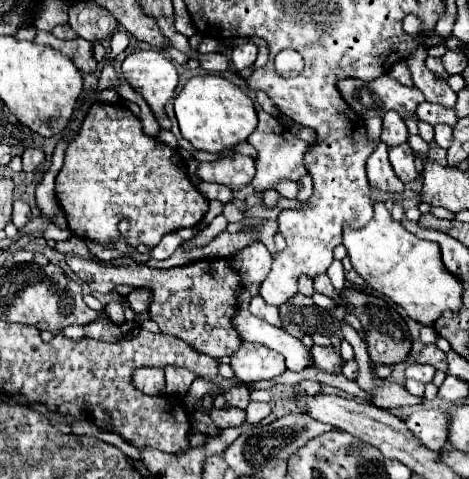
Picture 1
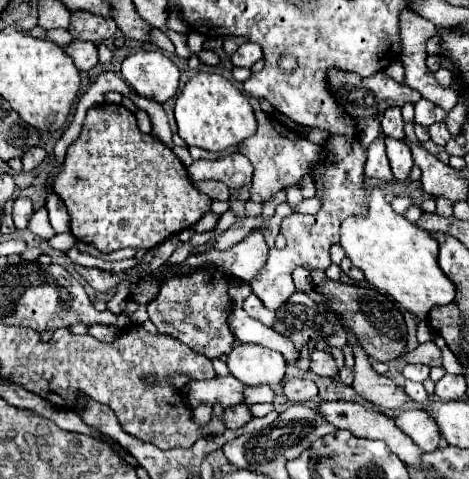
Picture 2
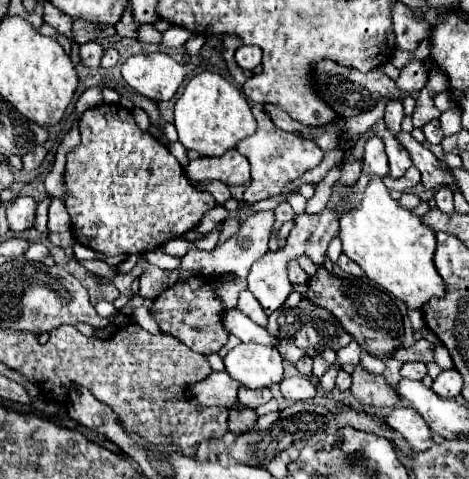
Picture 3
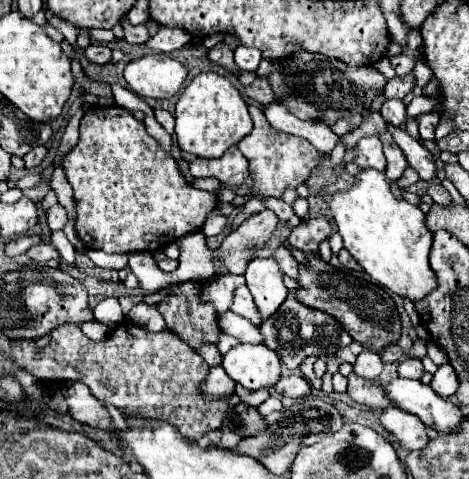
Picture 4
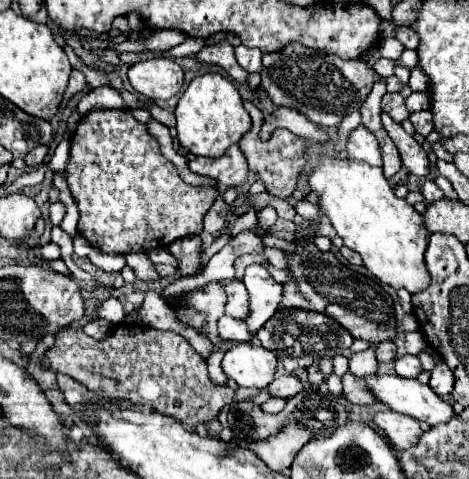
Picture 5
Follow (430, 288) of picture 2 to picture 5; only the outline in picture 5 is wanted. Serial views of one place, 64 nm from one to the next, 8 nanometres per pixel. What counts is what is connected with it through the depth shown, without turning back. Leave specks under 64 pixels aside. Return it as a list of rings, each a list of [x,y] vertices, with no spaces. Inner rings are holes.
[[[344,156],[320,158],[320,166],[310,174],[310,188],[312,192],[320,194],[320,206],[324,208],[332,226],[336,228],[336,234],[344,240],[344,246],[348,246],[350,250],[362,256],[362,262],[372,276],[392,286],[394,290],[404,288],[410,294],[418,294],[428,288],[430,272],[424,262],[424,252],[428,248],[430,232],[424,226],[424,216],[418,214],[414,206],[410,206],[404,198],[398,198],[394,194],[392,186],[382,174],[382,168],[374,168],[364,162],[348,160]]]

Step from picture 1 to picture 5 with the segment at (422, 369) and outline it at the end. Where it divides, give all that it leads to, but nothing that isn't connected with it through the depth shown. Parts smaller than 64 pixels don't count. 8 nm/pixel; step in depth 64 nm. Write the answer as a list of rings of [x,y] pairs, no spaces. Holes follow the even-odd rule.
[[[410,354],[398,358],[394,366],[396,366],[396,374],[402,378],[416,378],[422,372],[422,364],[418,356],[410,356]]]

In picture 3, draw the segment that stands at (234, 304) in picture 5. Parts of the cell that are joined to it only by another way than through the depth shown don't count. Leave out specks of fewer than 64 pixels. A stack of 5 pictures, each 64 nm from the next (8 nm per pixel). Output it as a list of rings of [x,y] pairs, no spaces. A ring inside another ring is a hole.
[[[240,292],[240,300],[238,300],[238,308],[240,312],[244,312],[248,318],[252,318],[256,324],[266,326],[268,324],[268,314],[264,312],[264,308],[260,306],[260,302],[254,298],[252,292]]]

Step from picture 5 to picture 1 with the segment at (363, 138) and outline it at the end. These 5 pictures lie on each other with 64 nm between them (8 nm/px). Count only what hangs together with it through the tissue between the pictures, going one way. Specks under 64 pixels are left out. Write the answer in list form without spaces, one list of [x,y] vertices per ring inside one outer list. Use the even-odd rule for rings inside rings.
[[[380,142],[378,148],[374,150],[374,154],[368,158],[366,164],[368,170],[368,180],[374,188],[378,188],[380,192],[390,192],[390,194],[402,194],[404,192],[404,182],[400,182],[394,176],[394,170],[388,162],[388,148]]]

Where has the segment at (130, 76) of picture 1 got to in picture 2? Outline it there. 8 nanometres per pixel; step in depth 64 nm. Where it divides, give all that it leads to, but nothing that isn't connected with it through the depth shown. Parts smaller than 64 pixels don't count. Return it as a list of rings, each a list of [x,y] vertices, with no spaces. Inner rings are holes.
[[[140,50],[122,62],[122,76],[140,96],[164,104],[178,90],[180,70],[160,50]]]

